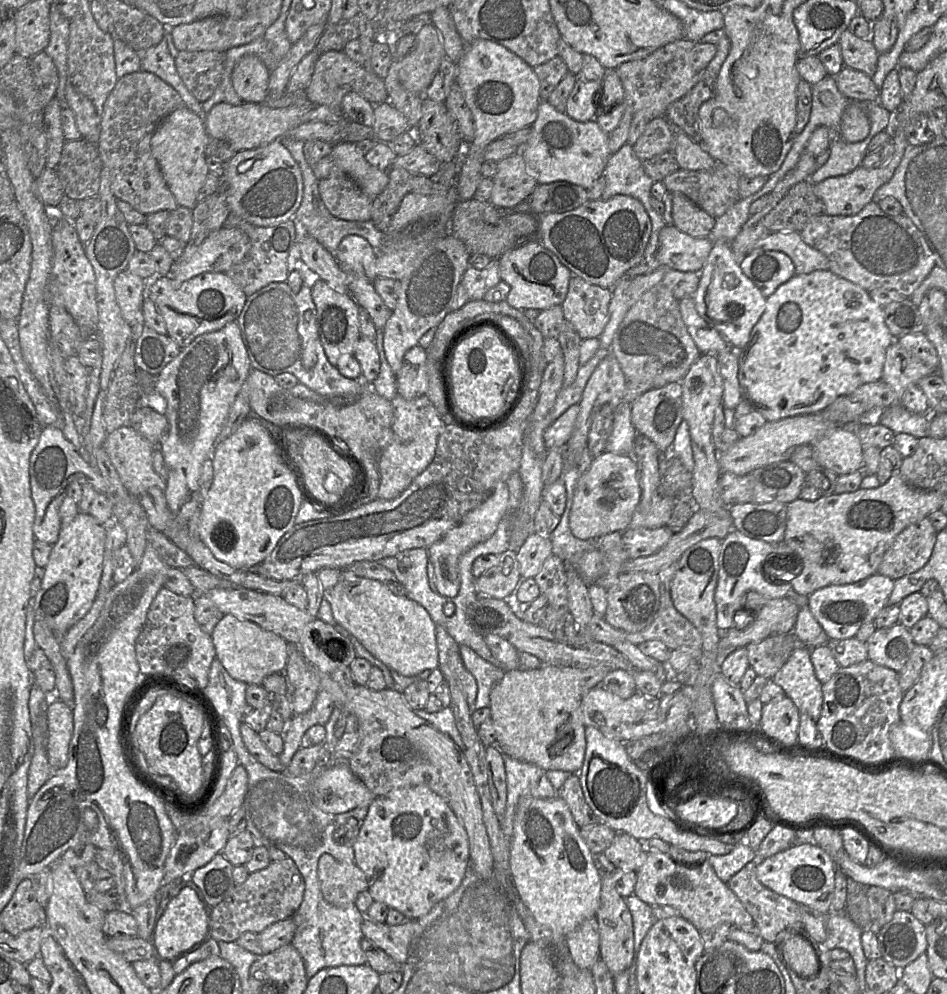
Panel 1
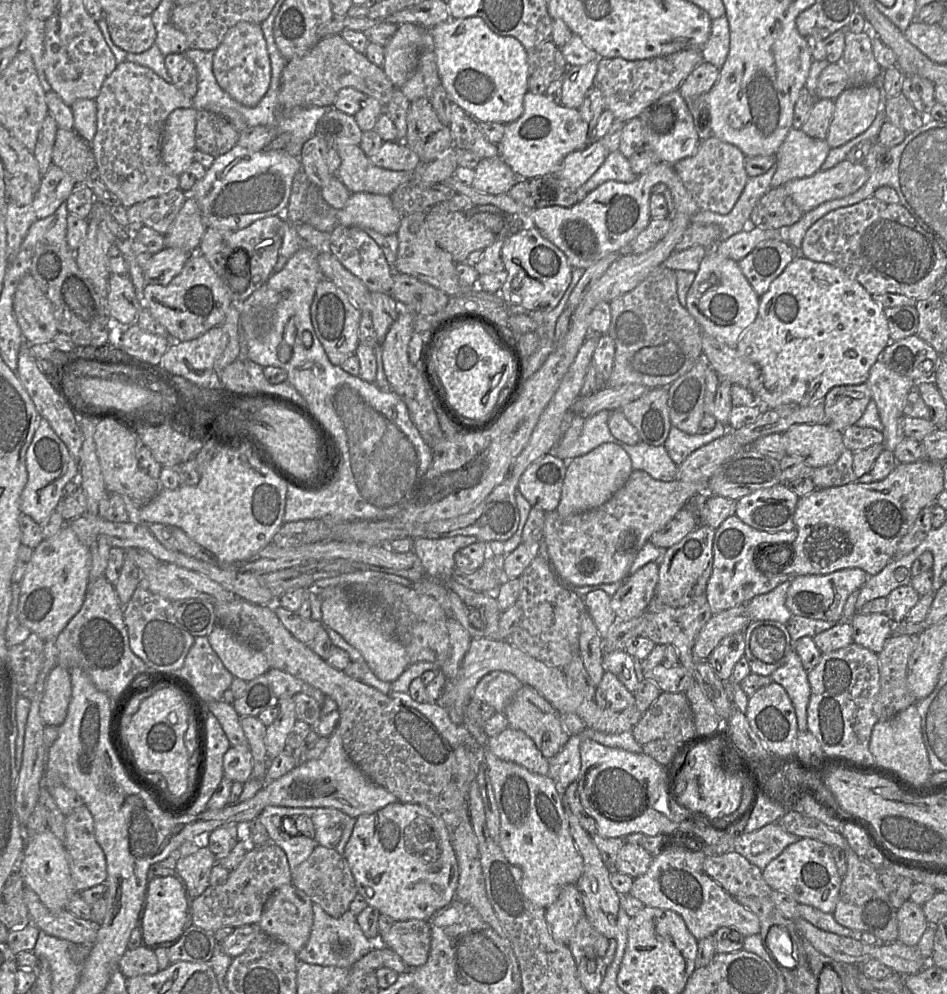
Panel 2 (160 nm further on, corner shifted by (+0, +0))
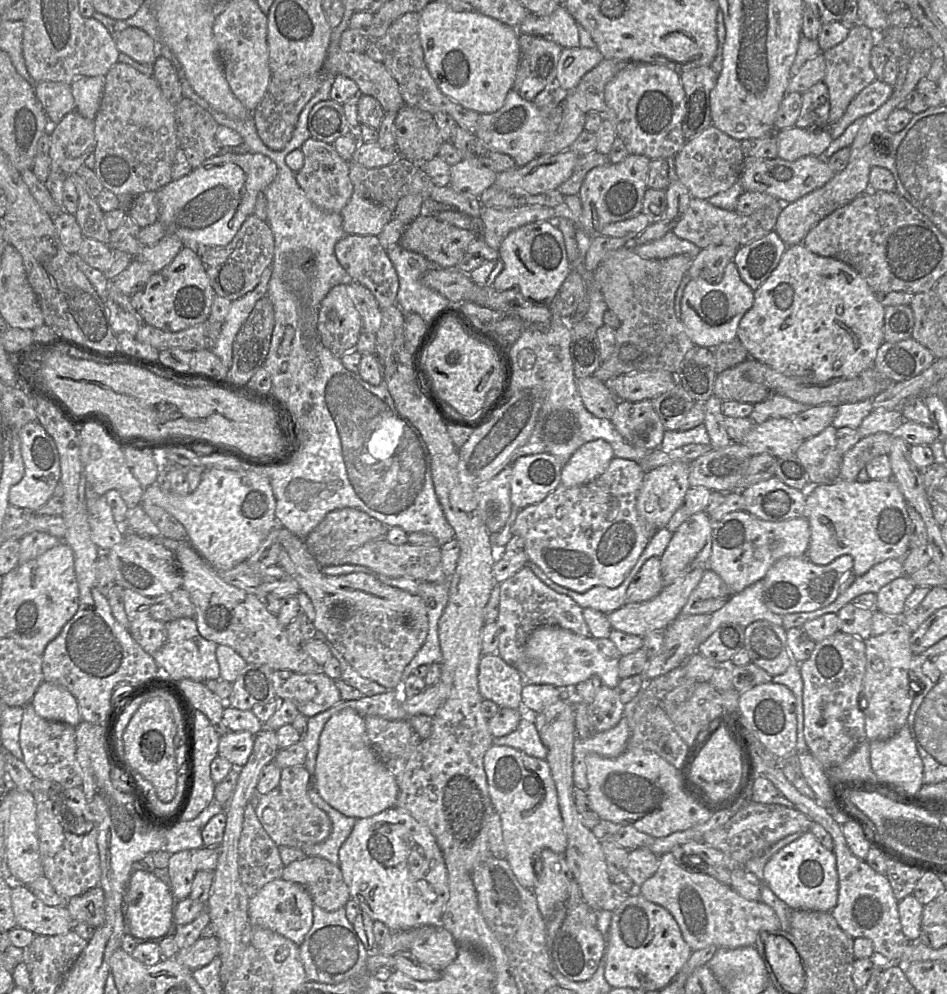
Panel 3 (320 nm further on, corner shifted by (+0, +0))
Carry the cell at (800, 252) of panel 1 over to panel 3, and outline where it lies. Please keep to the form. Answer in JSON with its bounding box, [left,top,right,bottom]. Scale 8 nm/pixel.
[687,245,739,284]

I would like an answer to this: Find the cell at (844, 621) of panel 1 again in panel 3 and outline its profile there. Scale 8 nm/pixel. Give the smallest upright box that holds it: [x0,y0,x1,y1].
[764,555,853,616]

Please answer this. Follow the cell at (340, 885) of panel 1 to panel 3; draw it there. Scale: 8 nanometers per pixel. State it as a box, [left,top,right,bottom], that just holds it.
[281,857,350,912]

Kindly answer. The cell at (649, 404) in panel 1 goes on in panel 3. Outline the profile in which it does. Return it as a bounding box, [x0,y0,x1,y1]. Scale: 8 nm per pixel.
[610,400,665,450]

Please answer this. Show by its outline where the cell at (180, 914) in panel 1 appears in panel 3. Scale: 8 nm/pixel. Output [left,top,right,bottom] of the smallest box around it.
[124,872,176,943]

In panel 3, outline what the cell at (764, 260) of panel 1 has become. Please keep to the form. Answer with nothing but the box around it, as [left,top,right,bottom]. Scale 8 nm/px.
[734,230,788,291]

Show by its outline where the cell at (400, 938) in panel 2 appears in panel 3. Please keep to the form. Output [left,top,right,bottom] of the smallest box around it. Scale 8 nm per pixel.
[409,924,458,971]

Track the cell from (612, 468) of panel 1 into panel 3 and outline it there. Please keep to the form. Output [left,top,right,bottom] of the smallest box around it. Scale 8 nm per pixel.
[561,440,614,487]

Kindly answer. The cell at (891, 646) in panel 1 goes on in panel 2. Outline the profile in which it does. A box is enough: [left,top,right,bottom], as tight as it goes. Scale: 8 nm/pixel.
[850,612,892,654]

